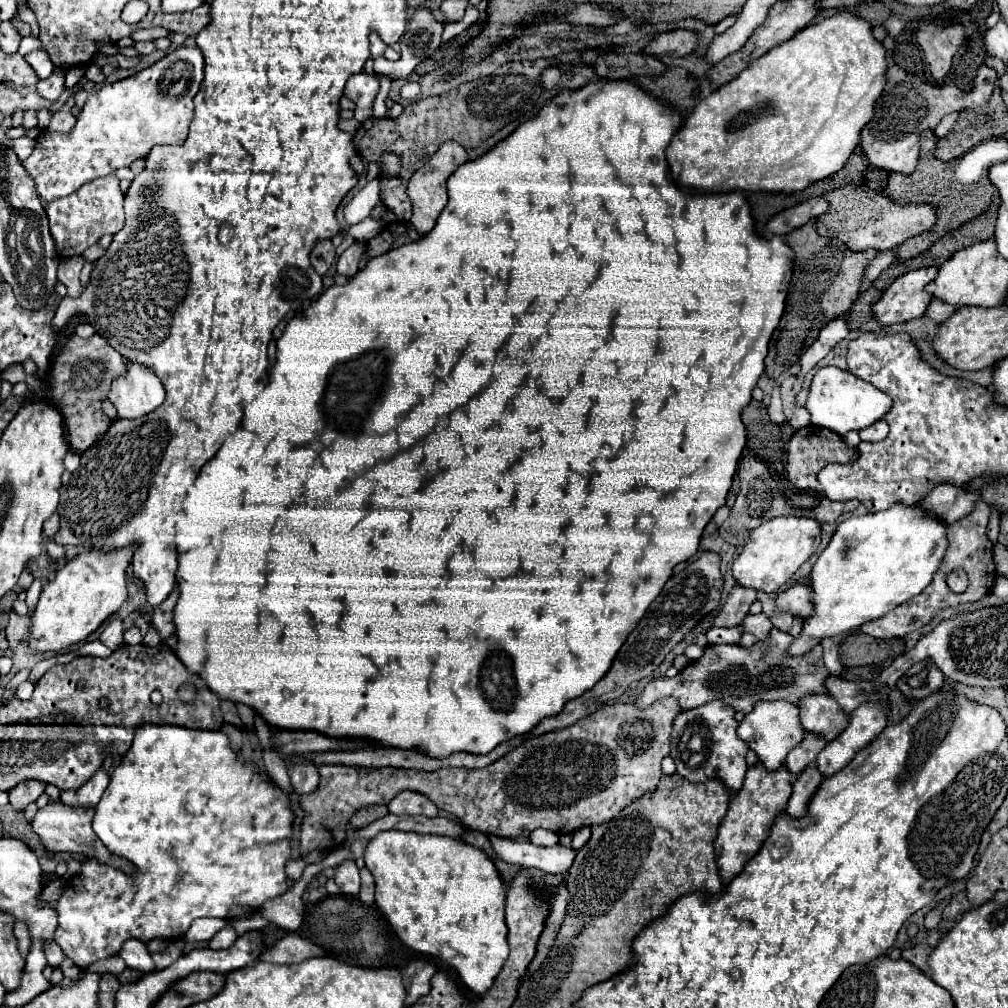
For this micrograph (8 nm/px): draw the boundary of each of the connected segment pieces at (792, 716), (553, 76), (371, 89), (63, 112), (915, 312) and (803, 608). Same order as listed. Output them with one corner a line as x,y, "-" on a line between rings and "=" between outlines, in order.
775,700
775,702
757,702
755,708
739,724
737,736
757,754
759,762
773,772
785,764
789,750
793,750
793,746
801,742
801,738
805,736
805,730
799,722
799,708
791,702
=
547,68
545,72
543,72
543,84
545,84
545,88
555,88
557,84
559,84
559,78
561,78
561,72
559,72
559,68
=
359,72
347,80
345,86
345,96
357,104
355,108
355,120
363,122
373,116
373,100
379,92
379,80
373,74
=
69,98
69,100
65,102
65,106
53,114
51,124
49,124
49,130
69,132
69,130
75,126
75,122
77,122
77,118
71,114
71,108
73,108
73,106
75,106
75,104
73,104
73,98
=
919,268
899,276
871,308
875,320
881,326
901,324
925,314
933,296
925,292
925,286
933,282
937,268
=
795,584
777,596
777,606
783,610
789,610
791,614
799,614
801,618
805,618
811,614
809,596
811,592
807,584

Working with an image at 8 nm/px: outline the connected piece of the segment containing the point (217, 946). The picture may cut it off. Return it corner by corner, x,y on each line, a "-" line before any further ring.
227,924
219,934
215,934
215,938
209,942
209,948
213,950
223,950
223,948
229,948
237,938
237,932
231,924

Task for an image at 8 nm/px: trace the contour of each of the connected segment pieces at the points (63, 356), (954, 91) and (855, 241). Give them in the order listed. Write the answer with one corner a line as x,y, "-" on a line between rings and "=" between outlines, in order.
93,334
87,340
71,336
67,344
59,350
59,354
53,358
49,378
45,378
49,386
45,400
51,398
51,404
61,412
69,434
69,448
77,454
85,452
109,428
111,420
103,414
101,402
107,398
111,380
119,374
125,374
123,356
113,350
99,334
=
891,66
887,70
885,88
875,102
873,120
865,124
865,130
861,130
859,146
867,158
867,164
887,172
911,174
919,158
919,132
937,126
937,122
949,112
959,112
963,108
981,110
987,104
995,88
995,82
997,82
995,70
981,66
975,76
975,88
971,92
963,92
953,84
935,86
923,82
913,74
907,74
899,66
=
845,186
825,194
829,202
829,210
817,218
815,226
821,236
841,240
849,250
891,250
903,244
907,238
913,238
921,232
927,232
935,224
935,208
933,206
897,206
893,200
885,198
881,192
869,190
865,186

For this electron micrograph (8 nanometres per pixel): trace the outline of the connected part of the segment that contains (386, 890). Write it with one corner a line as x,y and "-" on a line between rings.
387,830
367,844
365,866
375,878
375,902
401,942
451,966
473,994
487,992
509,956
505,884
493,860
447,836

